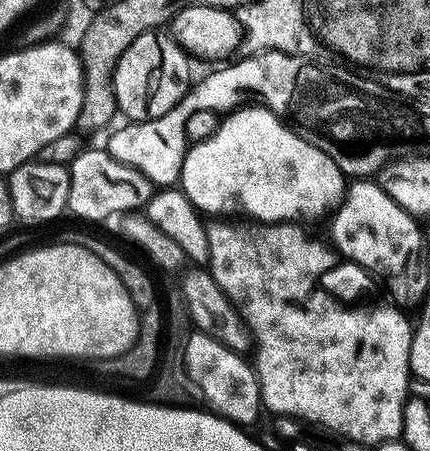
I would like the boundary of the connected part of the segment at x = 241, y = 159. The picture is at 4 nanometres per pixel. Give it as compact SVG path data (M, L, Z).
M239 106L221 117L218 129L207 140L190 144L182 163L181 191L203 214L209 212L243 212L243 217L264 224L306 222L317 216L325 217L338 207L348 187L347 177L320 150L298 135L293 127L277 112L265 107Z

